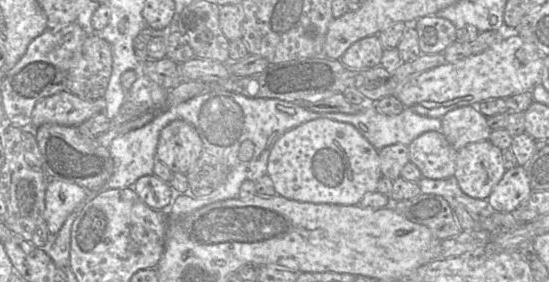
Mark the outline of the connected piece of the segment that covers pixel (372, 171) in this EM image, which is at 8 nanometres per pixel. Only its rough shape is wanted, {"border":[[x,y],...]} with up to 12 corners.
{"border":[[351,124],[284,133],[267,164],[277,195],[359,205],[379,151]]}

